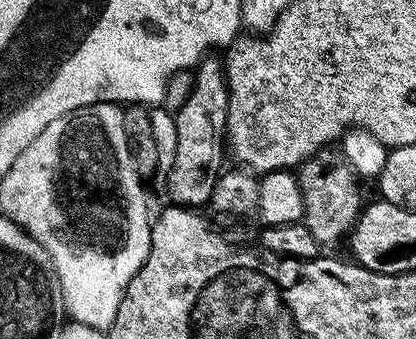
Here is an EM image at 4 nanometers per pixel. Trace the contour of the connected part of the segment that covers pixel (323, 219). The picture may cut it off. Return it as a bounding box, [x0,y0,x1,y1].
[296,150,364,240]

